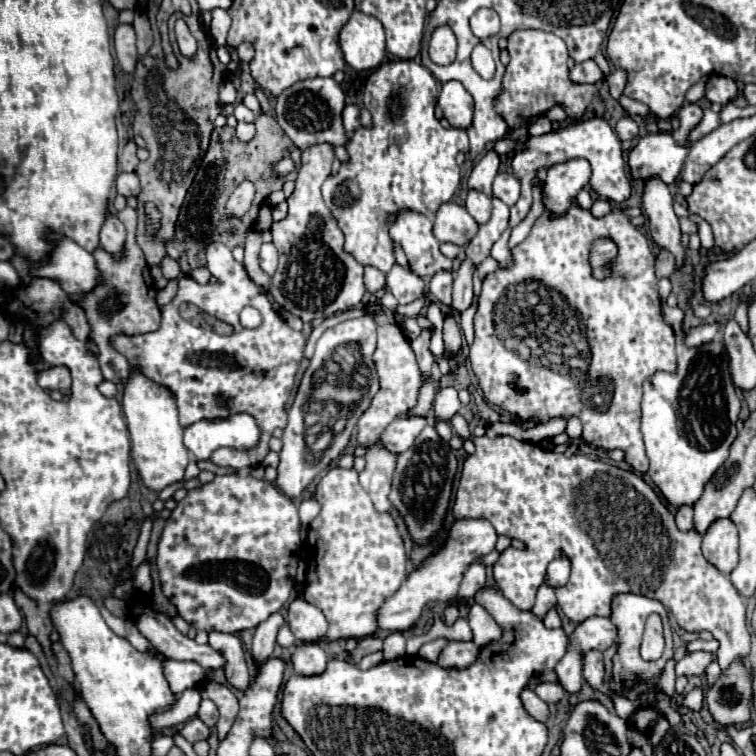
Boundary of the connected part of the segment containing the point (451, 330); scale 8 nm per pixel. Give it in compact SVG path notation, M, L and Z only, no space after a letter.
M452 316L444 320L444 344L452 354L456 354L456 350L462 346L462 330Z

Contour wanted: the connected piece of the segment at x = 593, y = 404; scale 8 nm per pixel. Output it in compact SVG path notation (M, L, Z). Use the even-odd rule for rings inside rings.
M574 204L568 214L560 218L550 218L550 214L544 212L534 222L526 240L512 248L512 262L510 268L500 268L484 278L474 316L476 336L470 346L470 364L484 390L486 402L510 412L522 422L536 418L540 424L546 424L552 418L578 416L584 426L582 440L586 444L604 450L624 450L624 462L628 462L636 474L644 474L644 470L648 470L648 458L640 434L642 382L656 370L676 370L675 333L664 324L662 334L654 254L646 236L618 210L612 210L604 218L592 218L590 210L582 210ZM598 238L612 238L620 248L612 272L602 280L594 278L590 266L590 244ZM650 316L660 316L660 324L658 320L654 324Z

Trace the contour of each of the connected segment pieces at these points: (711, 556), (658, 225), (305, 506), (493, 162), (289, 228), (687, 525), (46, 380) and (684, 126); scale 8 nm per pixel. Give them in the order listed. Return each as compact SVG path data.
M724 518L716 520L702 536L702 554L722 574L730 574L738 564L738 530Z
M658 176L644 180L642 192L642 210L650 220L650 234L654 242L662 248L668 248L676 256L676 266L684 262L684 250L680 246L680 226L678 216L672 210L672 194L668 184L664 184Z
M306 498L306 500L302 500L302 504L300 504L300 520L304 522L304 524L310 524L318 514L320 514L320 504L314 500L314 498Z
M494 150L486 152L486 156L474 164L470 176L468 176L468 188L470 190L484 190L484 188L492 188L492 180L498 172L500 166L500 158Z
M316 144L302 150L296 188L288 198L288 216L280 222L272 222L270 228L272 242L282 258L282 264L278 264L272 276L270 294L284 310L300 316L304 322L350 310L360 304L366 292L364 266L352 254L344 252L342 230L320 194L322 182L332 172L332 160L334 152L330 144Z
M678 506L678 512L676 512L676 526L680 530L692 530L692 506Z
M52 368L48 372L40 372L38 384L42 388L62 390L64 394L68 394L68 390L70 390L70 372L66 368Z
M684 102L682 108L678 110L678 120L680 120L680 128L676 132L672 132L676 136L676 140L684 140L684 136L688 136L688 132L700 122L702 116L702 108L698 104L690 104Z

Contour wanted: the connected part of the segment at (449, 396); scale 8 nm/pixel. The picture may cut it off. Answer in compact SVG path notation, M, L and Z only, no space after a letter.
M442 388L438 394L436 394L436 400L434 400L434 418L438 422L450 422L452 416L460 410L460 400L458 400L458 392L454 388Z

